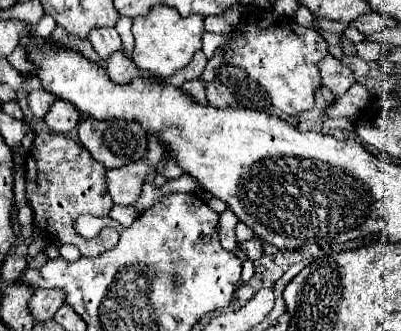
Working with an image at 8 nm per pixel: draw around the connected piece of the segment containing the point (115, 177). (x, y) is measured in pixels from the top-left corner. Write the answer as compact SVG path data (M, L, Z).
M151 138L149 140L149 150L147 156L139 162L131 162L119 170L109 170L107 172L107 184L109 184L109 194L115 204L121 206L131 206L137 202L141 196L141 188L149 176L151 170L157 168L157 162L163 158L165 150L163 146Z

